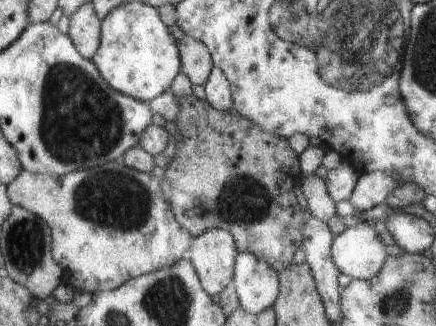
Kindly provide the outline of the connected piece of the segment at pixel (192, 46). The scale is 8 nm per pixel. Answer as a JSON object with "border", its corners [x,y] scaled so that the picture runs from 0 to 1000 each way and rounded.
{"border":[[[422,107],[411,129],[422,227],[440,258],[472,267],[495,209],[489,160],[468,129],[433,107]]]}

